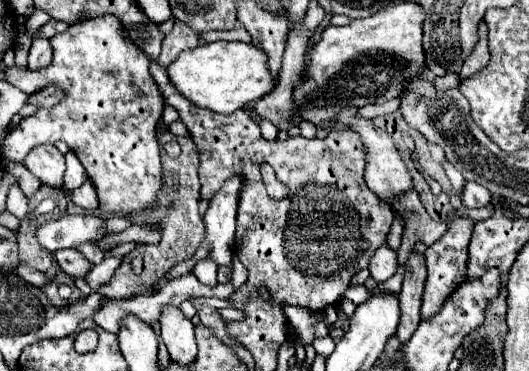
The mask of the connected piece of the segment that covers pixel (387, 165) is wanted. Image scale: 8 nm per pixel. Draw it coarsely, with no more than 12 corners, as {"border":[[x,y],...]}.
{"border":[[343,108],[335,122],[361,136],[365,180],[393,206],[413,188],[411,174],[389,134]]}

